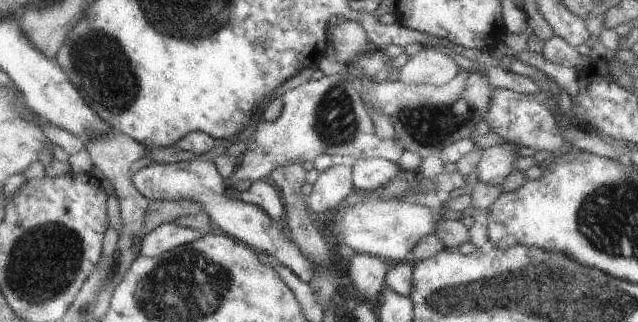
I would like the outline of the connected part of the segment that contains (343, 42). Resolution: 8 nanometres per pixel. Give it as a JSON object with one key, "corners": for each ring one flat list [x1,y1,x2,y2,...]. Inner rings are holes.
{"corners":[[338,21,331,29,330,44,336,50,333,59,336,62,348,65,359,54,376,49,369,41,365,28,356,21]]}

